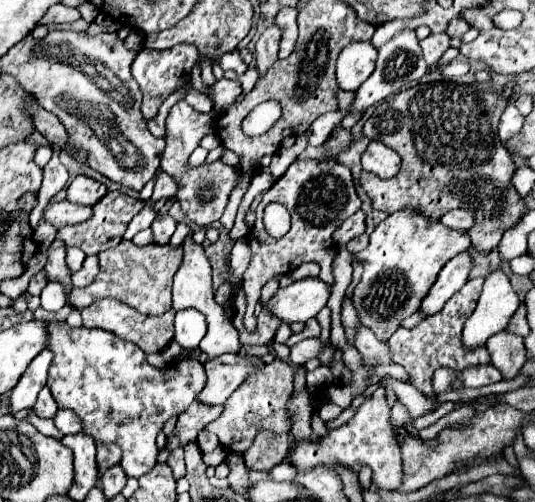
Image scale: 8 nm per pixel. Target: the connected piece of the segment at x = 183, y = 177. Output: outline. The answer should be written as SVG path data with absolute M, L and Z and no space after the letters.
M185 100L177 102L167 118L167 136L165 136L167 148L165 148L165 158L161 160L161 170L167 172L177 182L179 190L177 190L175 198L179 200L181 210L189 216L189 220L199 224L199 226L209 226L223 216L223 210L229 202L229 196L239 180L237 168L227 166L220 160L208 166L204 163L197 168L189 166L189 156L199 146L201 138L205 134L215 132L215 120L217 120L215 112L201 114L201 112L193 110Z

